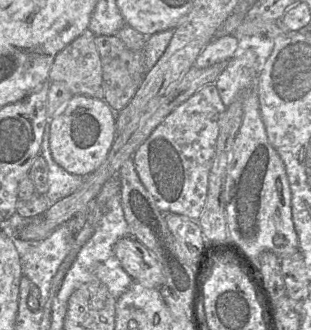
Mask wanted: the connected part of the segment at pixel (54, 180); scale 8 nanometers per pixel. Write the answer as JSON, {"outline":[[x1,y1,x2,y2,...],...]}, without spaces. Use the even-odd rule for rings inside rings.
{"outline":[[47,117,39,155,44,158,48,166,48,191,45,196,49,202,57,202,79,188,79,186,83,183,84,176,70,174,54,161,49,148,50,120,51,119]]}

